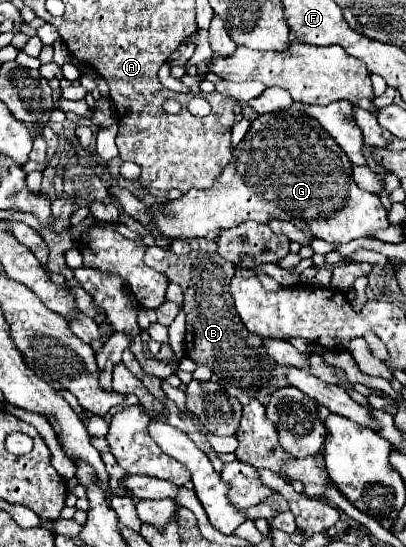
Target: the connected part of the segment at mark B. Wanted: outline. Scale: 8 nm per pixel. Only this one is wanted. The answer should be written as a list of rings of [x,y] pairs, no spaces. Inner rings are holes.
[[[149,246],[145,252],[145,264],[159,270],[167,276],[169,282],[177,282],[183,288],[185,300],[183,310],[187,316],[185,332],[185,356],[191,358],[197,366],[207,366],[213,370],[213,376],[225,388],[241,390],[261,390],[271,384],[273,368],[277,366],[273,358],[265,352],[265,338],[251,334],[237,316],[233,308],[233,298],[229,292],[229,282],[235,276],[235,266],[221,258],[217,252],[191,250],[189,254],[177,256],[171,250],[159,246]]]

